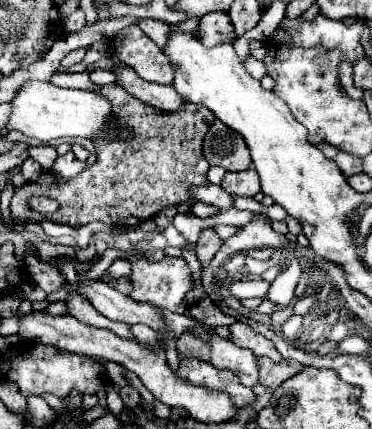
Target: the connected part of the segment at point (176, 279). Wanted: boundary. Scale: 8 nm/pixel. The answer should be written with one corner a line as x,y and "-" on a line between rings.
145,256
141,258
131,258
131,280
133,280
133,292
131,298
137,302
149,302
157,308
169,310
169,312
177,312
177,314
185,314
187,312
187,302
185,296
195,288
193,276
191,276
191,268
183,258
173,258
173,256
165,256
161,262
147,262

